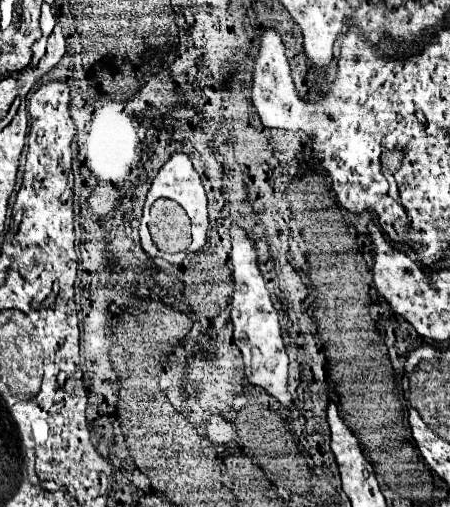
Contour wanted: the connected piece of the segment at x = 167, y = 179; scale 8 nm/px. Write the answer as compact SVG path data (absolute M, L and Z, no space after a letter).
M175 153L159 171L159 175L155 177L155 181L151 183L151 189L149 189L149 195L147 195L147 201L145 201L145 207L155 203L159 197L165 197L165 199L173 199L177 201L185 213L189 215L189 219L193 219L193 243L191 243L191 251L199 251L205 241L207 241L207 197L205 197L205 189L201 185L201 177L199 173L193 169L189 157L185 153Z

